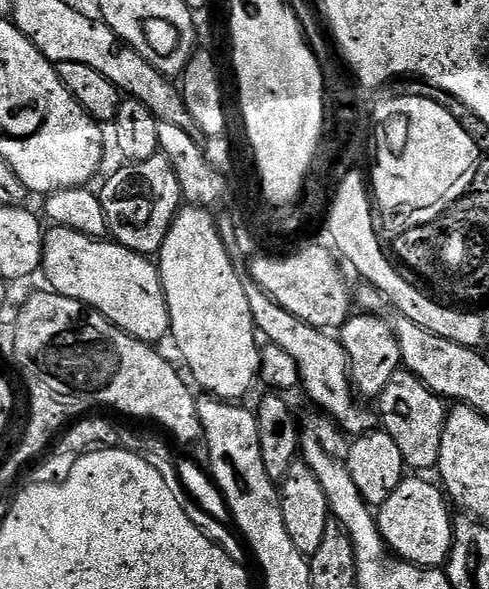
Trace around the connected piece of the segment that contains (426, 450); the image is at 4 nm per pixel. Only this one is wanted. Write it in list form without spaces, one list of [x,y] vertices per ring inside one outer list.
[[[406,370],[395,373],[377,399],[382,429],[397,440],[404,465],[415,472],[431,471],[438,465],[441,436],[444,434],[447,408],[439,395],[432,393],[419,378]]]

